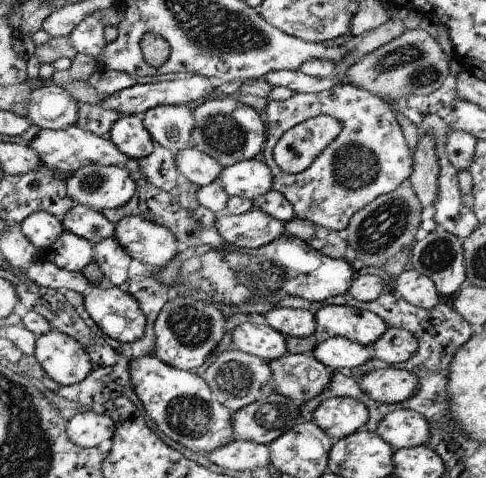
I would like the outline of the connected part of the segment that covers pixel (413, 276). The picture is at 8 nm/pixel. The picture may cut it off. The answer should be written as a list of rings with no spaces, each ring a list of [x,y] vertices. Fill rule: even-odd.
[[[407,267],[393,276],[393,280],[395,288],[410,305],[430,310],[443,301],[434,282],[417,269]]]

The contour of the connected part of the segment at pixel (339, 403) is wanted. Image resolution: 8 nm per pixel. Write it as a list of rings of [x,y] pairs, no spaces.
[[[328,397],[313,412],[313,421],[335,440],[360,431],[368,417],[366,405],[352,397]]]

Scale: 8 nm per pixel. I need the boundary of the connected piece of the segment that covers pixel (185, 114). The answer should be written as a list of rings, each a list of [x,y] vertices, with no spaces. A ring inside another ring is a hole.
[[[158,105],[143,113],[143,125],[154,141],[173,153],[186,148],[194,128],[193,110],[185,105]]]

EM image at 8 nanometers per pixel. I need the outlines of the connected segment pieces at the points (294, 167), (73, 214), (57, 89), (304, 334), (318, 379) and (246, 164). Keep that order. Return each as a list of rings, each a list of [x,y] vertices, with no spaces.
[[[323,115],[287,130],[273,148],[276,164],[287,173],[306,170],[340,134],[342,127],[338,119]]]
[[[74,204],[61,219],[63,228],[93,245],[108,237],[114,237],[115,223],[110,222],[100,211]]]
[[[53,82],[40,86],[40,88],[31,88],[29,96],[26,118],[41,129],[65,129],[70,125],[74,125],[78,120],[79,103],[70,96],[70,93],[62,85]]]
[[[274,307],[265,314],[266,325],[286,337],[312,338],[316,330],[315,315],[306,309]]]
[[[287,353],[269,361],[269,365],[273,390],[300,403],[316,398],[328,386],[334,372],[305,353]]]
[[[260,157],[223,167],[216,178],[229,197],[251,201],[272,189],[272,179],[270,168]]]

